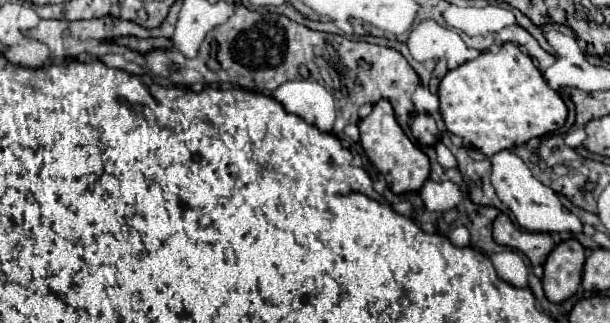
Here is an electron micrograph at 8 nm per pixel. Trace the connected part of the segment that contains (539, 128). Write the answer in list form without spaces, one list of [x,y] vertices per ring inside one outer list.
[[[511,42],[503,44],[497,54],[483,52],[479,58],[469,60],[455,70],[449,70],[439,84],[439,100],[445,128],[451,134],[461,136],[465,144],[479,148],[485,156],[497,154],[499,150],[515,148],[531,138],[543,138],[547,134],[553,134],[563,128],[567,120],[567,106],[561,96],[549,88],[539,68],[533,64],[531,56],[523,54],[521,48]]]

